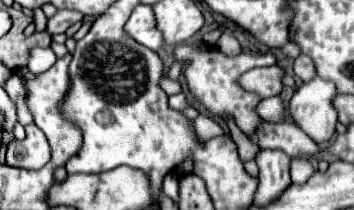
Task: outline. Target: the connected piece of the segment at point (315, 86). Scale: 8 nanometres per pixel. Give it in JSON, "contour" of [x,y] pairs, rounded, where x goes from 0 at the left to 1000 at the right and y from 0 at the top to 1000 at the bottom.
{"contour":[[[893,357],[887,376],[847,405],[819,471],[819,548],[842,605],[870,633],[893,681],[915,681],[944,643],[955,538],[944,462],[955,452],[938,386]]]}

